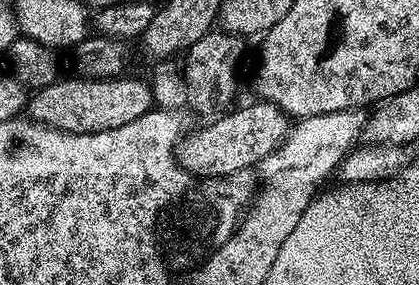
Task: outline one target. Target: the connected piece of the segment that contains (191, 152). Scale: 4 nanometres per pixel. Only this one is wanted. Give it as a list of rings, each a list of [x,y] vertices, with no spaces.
[[[258,100],[256,104],[222,112],[216,119],[210,120],[213,121],[210,125],[182,136],[175,150],[178,163],[191,175],[197,176],[198,173],[201,179],[231,175],[231,171],[240,169],[253,169],[283,144],[291,128],[289,114],[278,105],[263,100]]]

